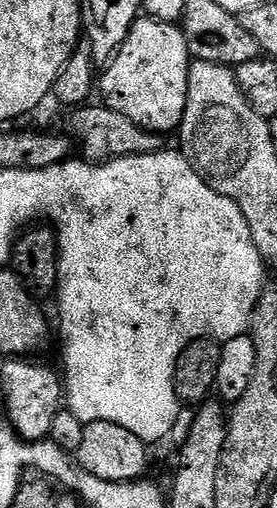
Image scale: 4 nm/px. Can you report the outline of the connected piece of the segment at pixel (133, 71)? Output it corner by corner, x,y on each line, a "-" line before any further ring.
140,18
111,63
102,69
97,84
98,91
103,91
102,103
149,132
174,133
185,114
192,59
187,49
187,36
179,24

